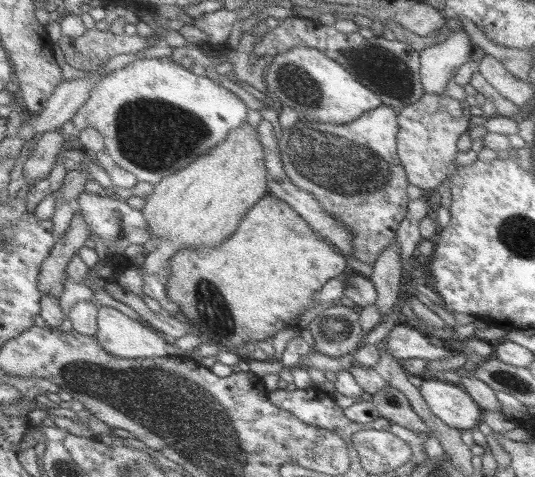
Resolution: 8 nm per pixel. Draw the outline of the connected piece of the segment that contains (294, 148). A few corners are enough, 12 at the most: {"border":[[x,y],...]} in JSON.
{"border":[[397,111],[299,119],[283,170],[373,265],[407,212]]}

